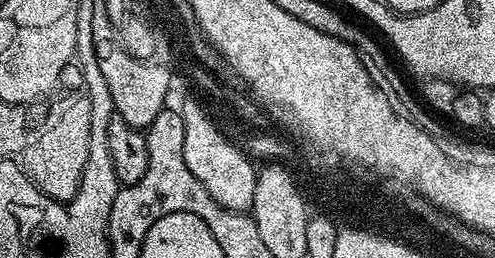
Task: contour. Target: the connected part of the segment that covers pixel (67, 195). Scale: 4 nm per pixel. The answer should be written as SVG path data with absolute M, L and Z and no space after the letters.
M68 95L58 100L50 109L42 129L34 140L22 153L22 168L35 185L46 194L47 197L56 201L71 201L77 193L81 183L82 171L85 169L86 159L89 158L90 143L90 103L86 95Z

